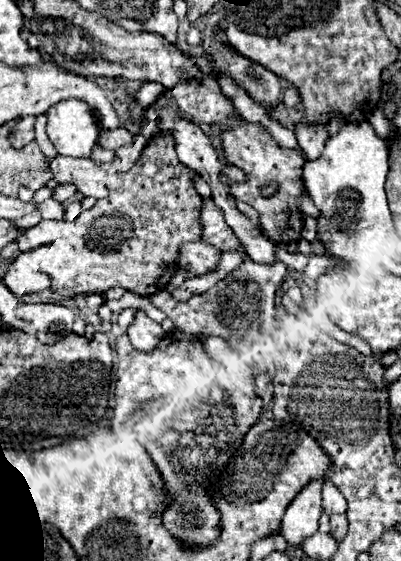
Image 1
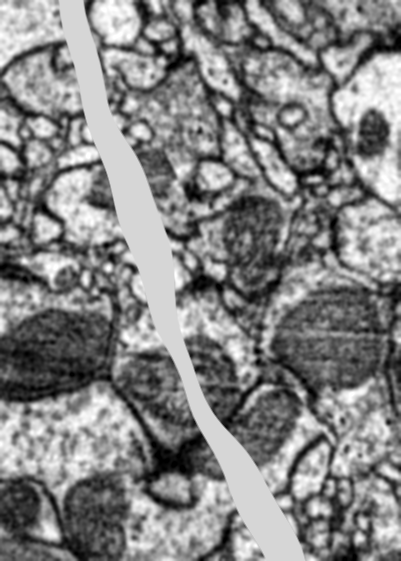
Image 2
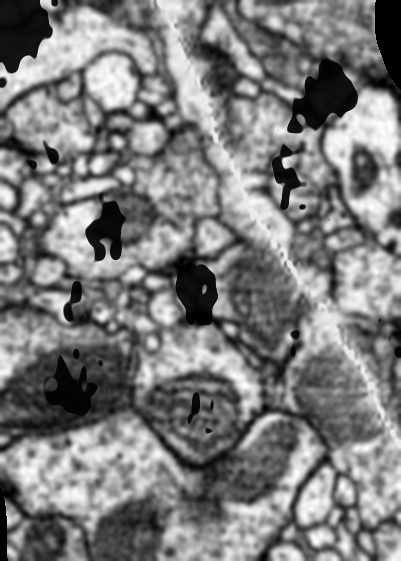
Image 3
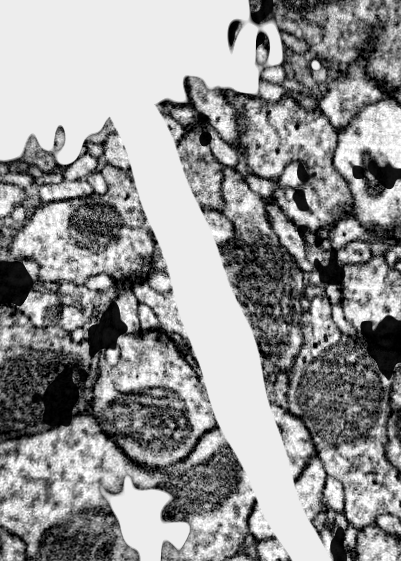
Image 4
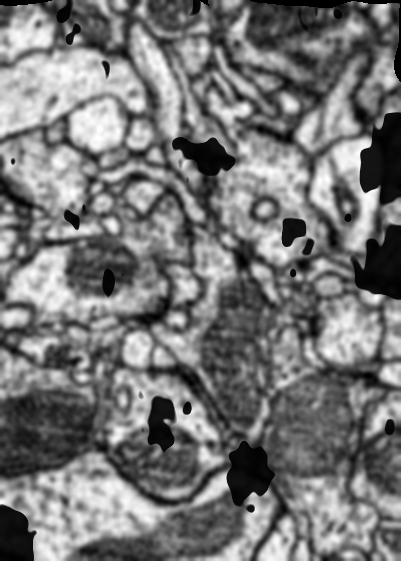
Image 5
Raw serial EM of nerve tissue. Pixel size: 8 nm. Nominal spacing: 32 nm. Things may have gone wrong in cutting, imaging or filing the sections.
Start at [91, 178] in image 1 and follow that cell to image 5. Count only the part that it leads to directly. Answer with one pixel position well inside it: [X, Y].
[142, 194]

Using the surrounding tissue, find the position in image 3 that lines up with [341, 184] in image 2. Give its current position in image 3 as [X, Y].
[336, 228]

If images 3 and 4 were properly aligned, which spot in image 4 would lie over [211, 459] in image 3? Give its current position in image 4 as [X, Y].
[167, 472]

